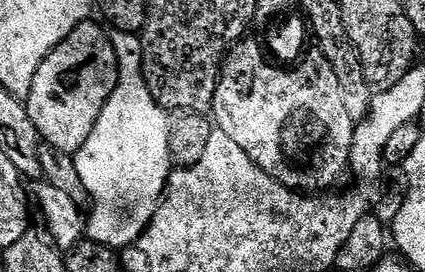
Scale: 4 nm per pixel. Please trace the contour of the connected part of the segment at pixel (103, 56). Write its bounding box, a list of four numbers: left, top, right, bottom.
[24,23,120,155]

